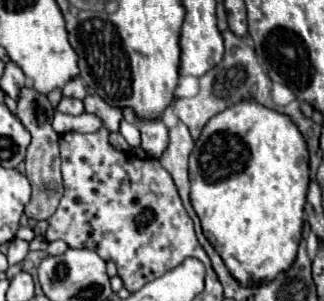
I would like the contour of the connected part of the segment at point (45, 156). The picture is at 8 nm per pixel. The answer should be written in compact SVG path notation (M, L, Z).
M26 84L18 100L18 118L24 124L24 128L32 134L32 142L26 152L26 178L32 184L32 198L24 208L24 214L32 220L48 220L56 212L60 196L64 194L64 184L60 174L60 152L58 152L60 136L50 126L52 116L54 116L54 108L50 106L48 98L36 92L30 84Z

